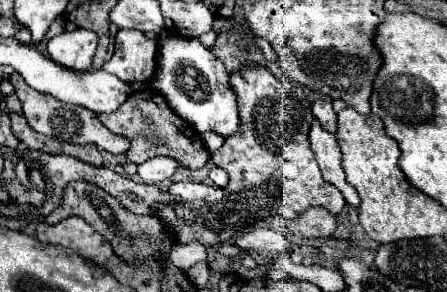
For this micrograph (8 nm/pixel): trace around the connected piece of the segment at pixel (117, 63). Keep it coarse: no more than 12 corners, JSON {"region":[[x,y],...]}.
{"region":[[120,30],[102,66],[124,82],[148,82],[158,42]]}

